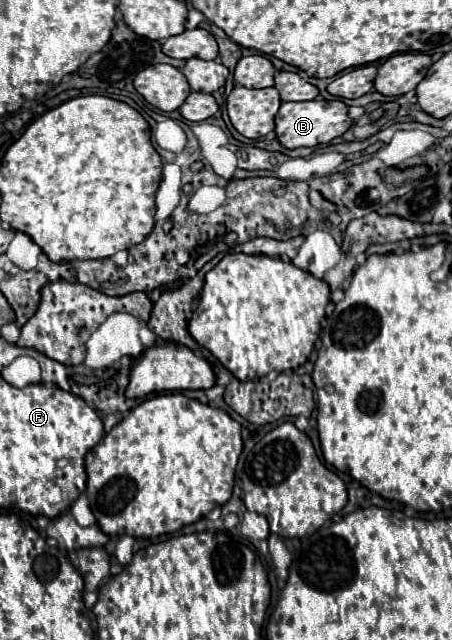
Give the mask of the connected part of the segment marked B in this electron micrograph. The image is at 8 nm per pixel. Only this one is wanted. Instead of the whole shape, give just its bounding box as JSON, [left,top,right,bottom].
[275,99,353,149]

